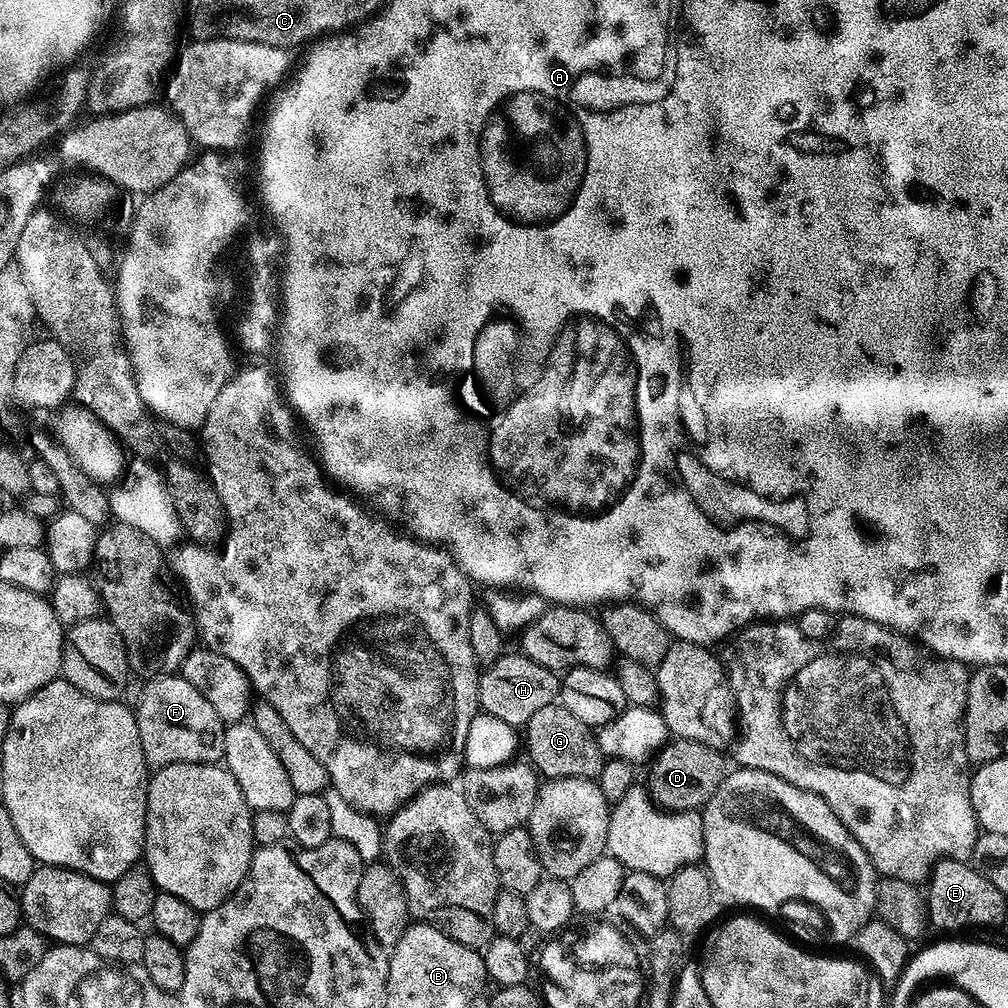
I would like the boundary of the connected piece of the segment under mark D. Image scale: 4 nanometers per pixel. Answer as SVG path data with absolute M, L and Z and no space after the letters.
M673 739L656 753L651 761L646 787L649 796L665 810L700 810L724 781L725 753L702 742Z

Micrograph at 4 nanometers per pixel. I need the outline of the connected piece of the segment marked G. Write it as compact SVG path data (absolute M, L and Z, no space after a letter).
M557 702L550 706L542 706L530 717L530 722L523 725L522 744L528 747L527 759L541 777L550 780L562 778L599 777L602 766L606 763L604 751L598 746L596 732L583 724L570 710Z

